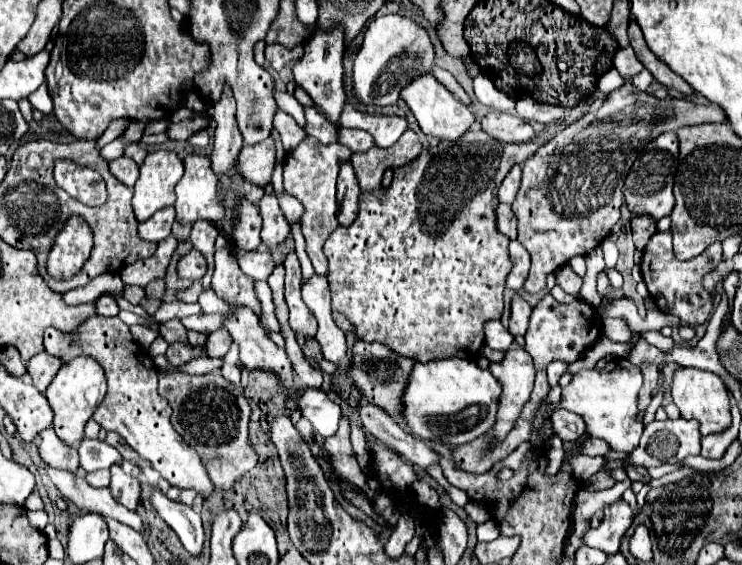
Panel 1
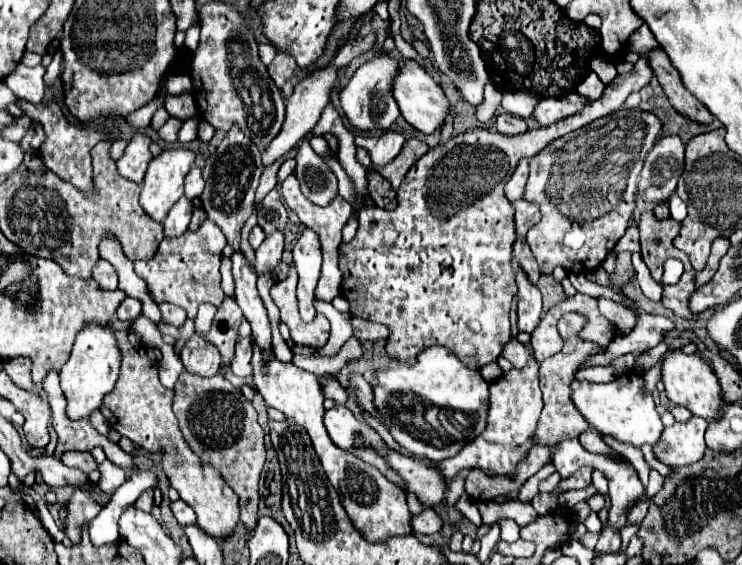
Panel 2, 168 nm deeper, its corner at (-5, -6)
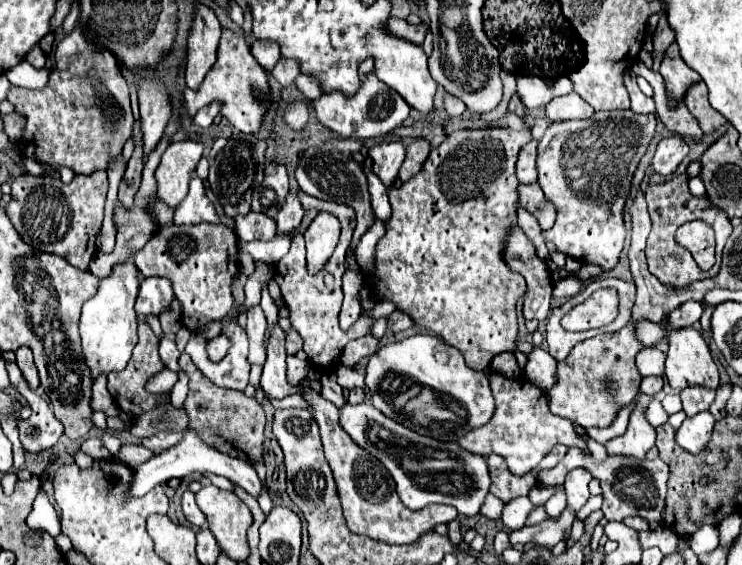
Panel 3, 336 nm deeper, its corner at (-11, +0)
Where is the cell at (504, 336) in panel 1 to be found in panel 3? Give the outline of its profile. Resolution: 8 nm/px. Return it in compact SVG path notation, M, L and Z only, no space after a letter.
M536 347L528 355L528 365L524 369L524 377L530 383L534 383L538 389L548 391L548 389L552 389L552 383L556 383L556 363L558 361L548 351Z

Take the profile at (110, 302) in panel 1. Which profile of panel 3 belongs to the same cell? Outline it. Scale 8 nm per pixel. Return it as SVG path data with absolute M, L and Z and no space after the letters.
M146 277L140 285L140 293L136 299L136 313L138 317L144 317L148 313L162 315L172 309L172 301L174 289L166 277Z

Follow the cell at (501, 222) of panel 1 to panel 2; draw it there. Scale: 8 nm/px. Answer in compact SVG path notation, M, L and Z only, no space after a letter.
M524 199L514 201L512 205L514 205L514 209L516 209L516 217L514 217L514 219L516 219L516 235L518 235L518 237L524 237L526 231L538 223L540 211L538 211L536 203L528 203L528 201L524 201Z

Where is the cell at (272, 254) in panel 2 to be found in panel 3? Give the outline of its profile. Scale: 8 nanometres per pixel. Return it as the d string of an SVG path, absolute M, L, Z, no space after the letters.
M290 191L286 197L286 203L282 205L282 209L276 215L276 223L278 223L278 233L290 233L294 231L304 215L304 207L300 205L298 193Z

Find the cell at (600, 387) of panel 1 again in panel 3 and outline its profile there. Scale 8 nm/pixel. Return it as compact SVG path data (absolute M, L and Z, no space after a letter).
M652 399L650 407L648 407L648 411L646 411L646 417L648 417L648 421L650 421L654 427L660 427L662 423L668 421L668 415L666 415L666 411L662 409L662 403L660 403L658 399Z

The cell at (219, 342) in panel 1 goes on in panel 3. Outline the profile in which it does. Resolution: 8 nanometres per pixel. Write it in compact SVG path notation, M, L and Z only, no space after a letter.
M258 261L256 271L246 281L246 307L252 307L252 305L260 303L262 287L268 285L270 279L272 279L272 267L264 261Z

